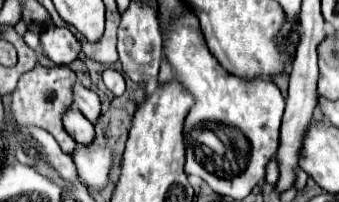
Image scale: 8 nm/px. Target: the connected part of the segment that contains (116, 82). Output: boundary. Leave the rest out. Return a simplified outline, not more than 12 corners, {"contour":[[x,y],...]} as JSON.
{"contour":[[104,71],[104,83],[116,97],[124,93],[124,77]]}

